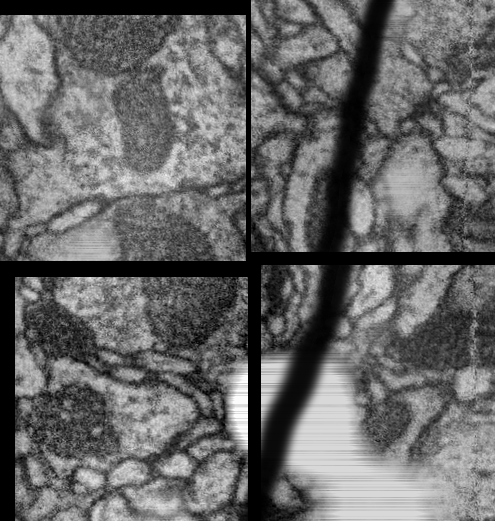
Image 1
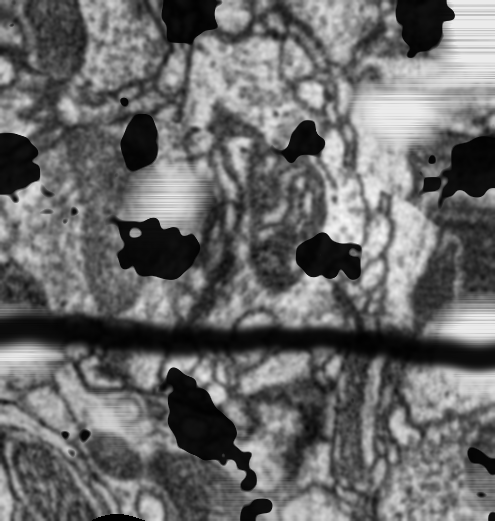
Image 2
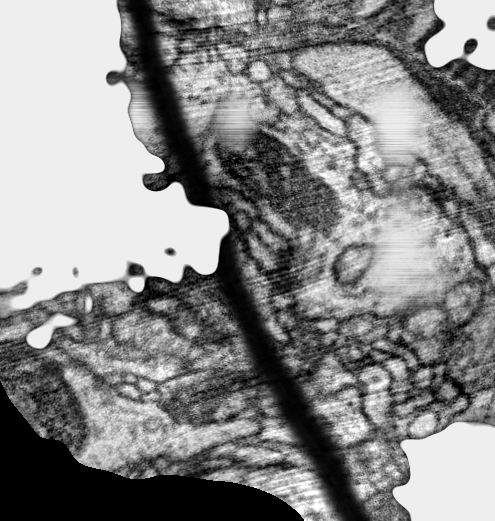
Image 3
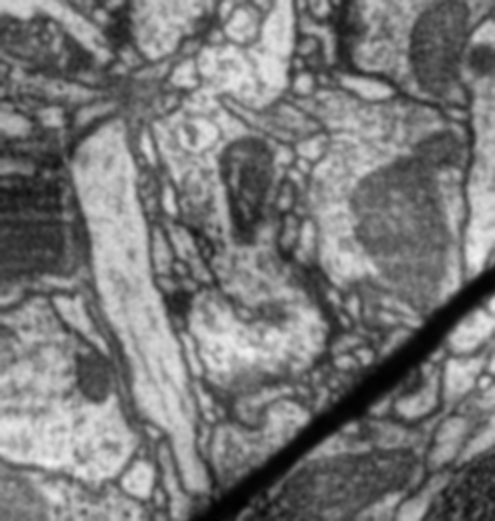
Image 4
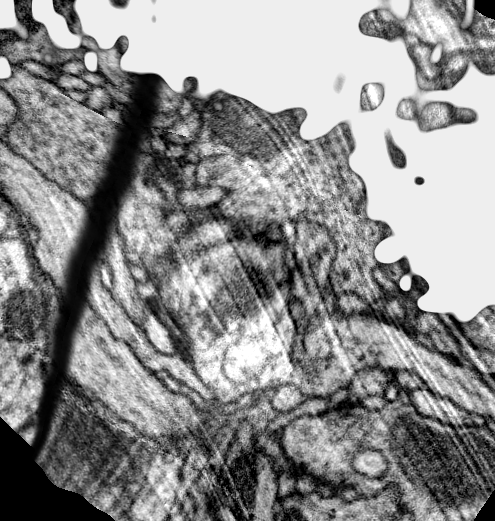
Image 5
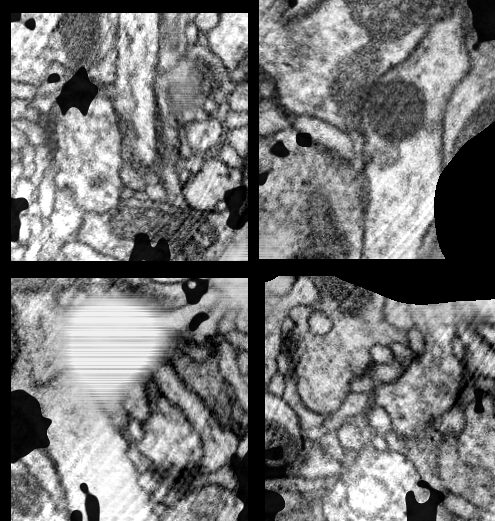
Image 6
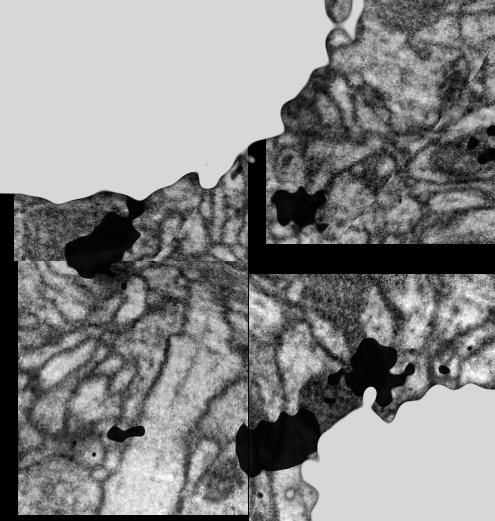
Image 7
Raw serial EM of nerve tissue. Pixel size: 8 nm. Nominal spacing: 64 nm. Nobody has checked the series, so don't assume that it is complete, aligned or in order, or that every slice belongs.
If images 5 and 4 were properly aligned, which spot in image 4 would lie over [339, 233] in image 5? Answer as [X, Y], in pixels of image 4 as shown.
[333, 125]

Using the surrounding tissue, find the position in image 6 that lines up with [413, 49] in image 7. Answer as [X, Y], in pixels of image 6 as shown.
[329, 318]

